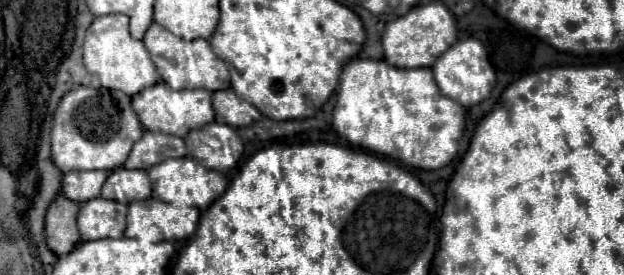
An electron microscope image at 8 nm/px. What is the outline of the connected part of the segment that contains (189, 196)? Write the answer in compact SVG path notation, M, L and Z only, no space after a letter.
M191 156L169 158L165 162L159 162L151 166L147 174L153 184L153 196L169 204L187 204L195 208L207 208L227 188L227 178L221 172L215 172L203 166L203 162L195 162L195 158Z

